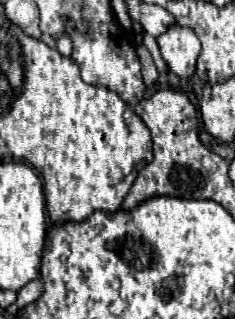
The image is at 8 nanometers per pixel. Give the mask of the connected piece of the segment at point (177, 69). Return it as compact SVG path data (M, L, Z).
M174 24L156 38L160 54L166 66L180 78L190 78L196 70L196 58L200 54L200 40L194 30Z

